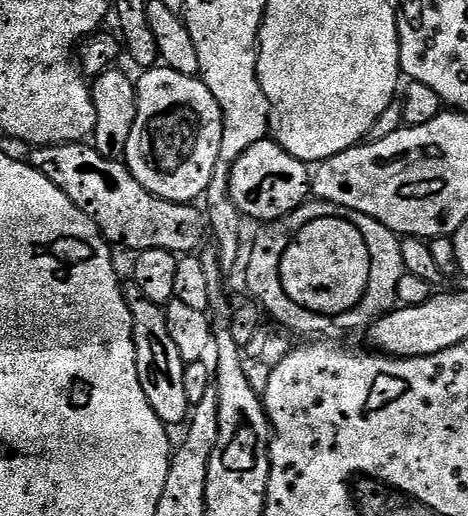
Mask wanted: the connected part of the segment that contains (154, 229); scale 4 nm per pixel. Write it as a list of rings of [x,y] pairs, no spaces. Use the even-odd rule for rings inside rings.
[[[87,142],[50,144],[35,148],[32,153],[31,167],[64,192],[99,227],[108,244],[132,248],[135,254],[150,248],[195,254],[204,247],[203,239],[209,236],[208,217],[204,213],[202,216],[194,203],[178,204],[145,190],[122,159],[105,158]]]

